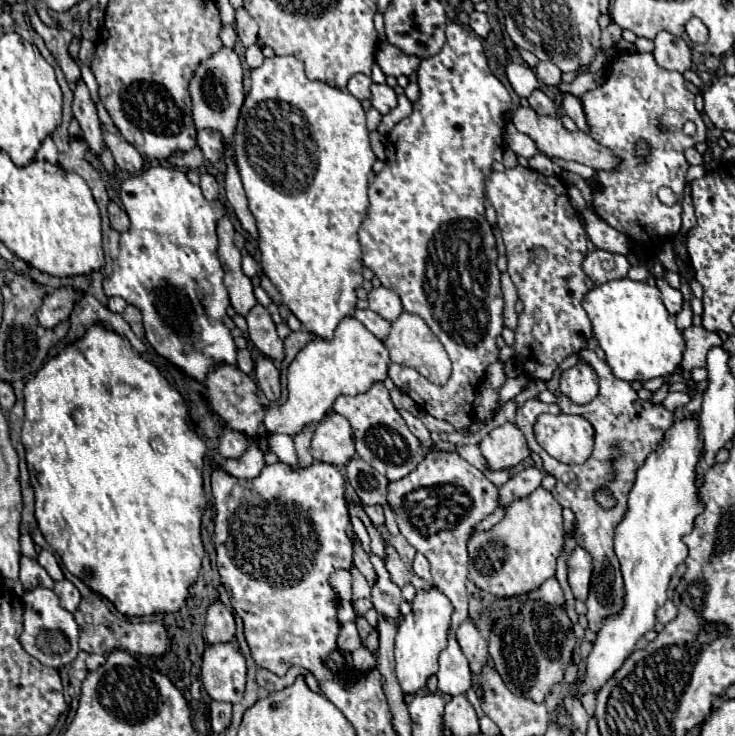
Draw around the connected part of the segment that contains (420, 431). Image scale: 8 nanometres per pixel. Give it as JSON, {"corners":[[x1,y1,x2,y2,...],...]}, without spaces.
{"corners":[[398,409,398,413,402,415,402,419,406,421,406,425,408,425,408,429,422,441,422,445,432,445,432,439,430,439,430,431,424,427,424,423,418,419,418,417,414,417,412,413,408,413,406,409]]}

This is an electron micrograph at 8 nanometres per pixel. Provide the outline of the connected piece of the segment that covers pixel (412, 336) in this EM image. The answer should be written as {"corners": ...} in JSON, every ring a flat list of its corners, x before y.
{"corners":[[402,313,396,321,392,321,390,335,384,339,384,347,388,349,390,363,412,367,436,385,444,385,444,381,448,381,450,377,450,359,444,347,440,345,438,337,428,329,428,325,424,325,424,321,420,321,420,317,416,315]]}

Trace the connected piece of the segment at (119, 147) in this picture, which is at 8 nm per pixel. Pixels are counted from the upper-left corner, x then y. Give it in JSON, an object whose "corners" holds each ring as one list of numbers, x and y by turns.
{"corners":[[106,129,102,135,104,135,106,147,112,151,112,157,120,169,124,169,128,173,140,173,140,169,144,169,142,155,124,137,118,137]]}

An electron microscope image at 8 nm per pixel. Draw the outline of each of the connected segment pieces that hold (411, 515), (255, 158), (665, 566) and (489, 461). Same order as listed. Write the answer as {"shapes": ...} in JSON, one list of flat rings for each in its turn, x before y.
{"shapes":[[[446,451,428,453,408,477,388,485,388,503,396,515,400,533,430,561,434,585,450,599,454,607,452,629,468,619,466,543,472,529,496,509,496,493,498,487,490,483,482,471,472,467,458,453]],[[272,57,264,59,264,63,258,69,252,69,250,73,252,87,250,93,240,109,240,119,236,125,236,139,234,139,234,161,238,165,238,173,246,191,248,199,248,209,256,219,258,225,258,247,260,247,260,265,266,277,272,281,272,285,280,291,284,305,302,321,304,329,322,337,322,339,332,339,332,333,336,325,354,311,356,305,356,289,362,285,362,249,358,241,358,229,364,223,368,215,368,177,372,173,372,163,376,161,376,155,370,149,370,139,368,139,368,129,366,129,366,117,360,101,352,97,350,93,344,93,328,83,322,81,310,81,304,75,304,63,298,61,296,57]],[[686,417,684,421,676,421,672,425,672,429,668,429,668,433,664,435,658,449,646,459,644,467,640,467,636,483,628,495,628,509,626,509,624,519,620,521,620,525,616,527,616,533,614,533,614,549,616,549,622,579,624,579,624,605,616,615,602,619,602,625,596,633,596,641,592,643,592,651,586,657,586,673,582,677,576,675,574,683,570,685,568,697,580,699,584,693,598,691,622,667,622,663,632,655,636,641,654,629,656,611,666,601,666,589,668,589,670,577,674,575,676,567,688,555,688,547,682,543,682,537,692,531,692,521,694,521,696,513,700,513,698,487,694,485,696,463,700,461,700,457,702,457,700,427,694,419]],[[506,423,502,427,492,429,480,443,478,443,482,457,490,471,502,471,518,465,526,457,530,457,530,449,526,445,524,435,516,429,514,423]]]}

